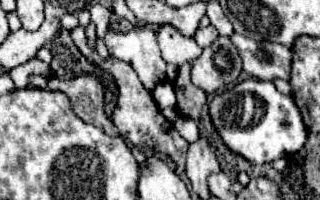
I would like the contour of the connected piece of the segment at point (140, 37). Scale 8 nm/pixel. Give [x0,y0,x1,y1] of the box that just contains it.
[104,30,166,92]

